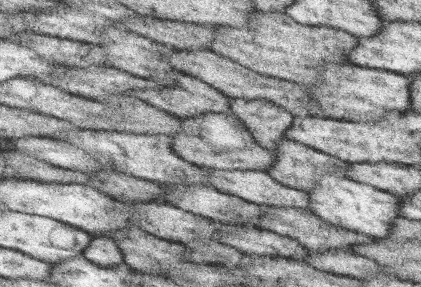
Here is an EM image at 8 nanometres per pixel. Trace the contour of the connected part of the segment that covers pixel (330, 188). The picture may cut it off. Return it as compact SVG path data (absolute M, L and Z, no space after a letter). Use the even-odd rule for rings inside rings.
M328 174L318 184L306 191L310 197L309 209L323 221L339 225L373 238L383 238L389 234L391 223L398 218L399 197L366 183L359 183L345 175Z

